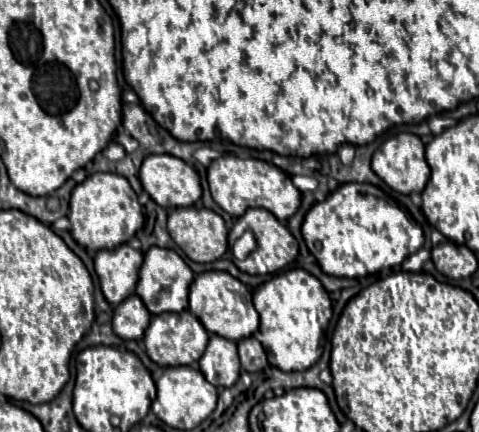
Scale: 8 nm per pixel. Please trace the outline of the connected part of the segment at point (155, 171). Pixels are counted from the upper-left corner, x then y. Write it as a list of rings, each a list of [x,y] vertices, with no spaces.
[[[170,154],[148,156],[140,168],[140,180],[150,198],[162,208],[186,208],[202,198],[196,170]]]

